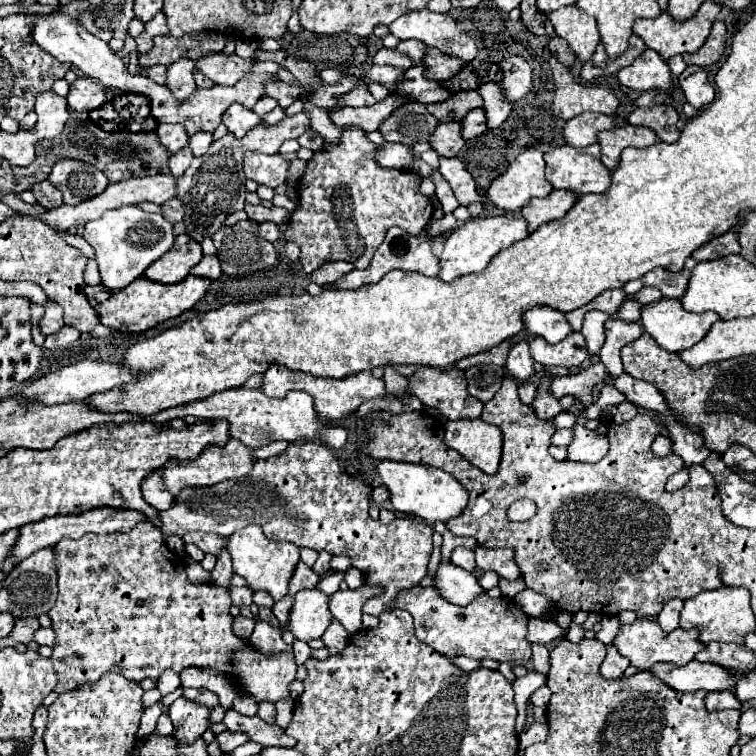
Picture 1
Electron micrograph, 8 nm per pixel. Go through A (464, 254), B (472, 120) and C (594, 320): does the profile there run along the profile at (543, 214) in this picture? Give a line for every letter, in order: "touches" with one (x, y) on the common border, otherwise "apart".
A: touches (525, 220)
B: apart
C: apart

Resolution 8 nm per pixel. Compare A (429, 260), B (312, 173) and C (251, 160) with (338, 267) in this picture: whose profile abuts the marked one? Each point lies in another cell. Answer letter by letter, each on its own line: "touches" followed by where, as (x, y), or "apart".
A: touches (338, 278)
B: touches (333, 260)
C: apart

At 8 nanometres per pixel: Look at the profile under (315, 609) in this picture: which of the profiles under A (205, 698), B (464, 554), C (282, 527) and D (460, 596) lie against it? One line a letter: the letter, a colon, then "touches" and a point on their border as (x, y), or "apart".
A: apart
B: apart
C: apart
D: apart

